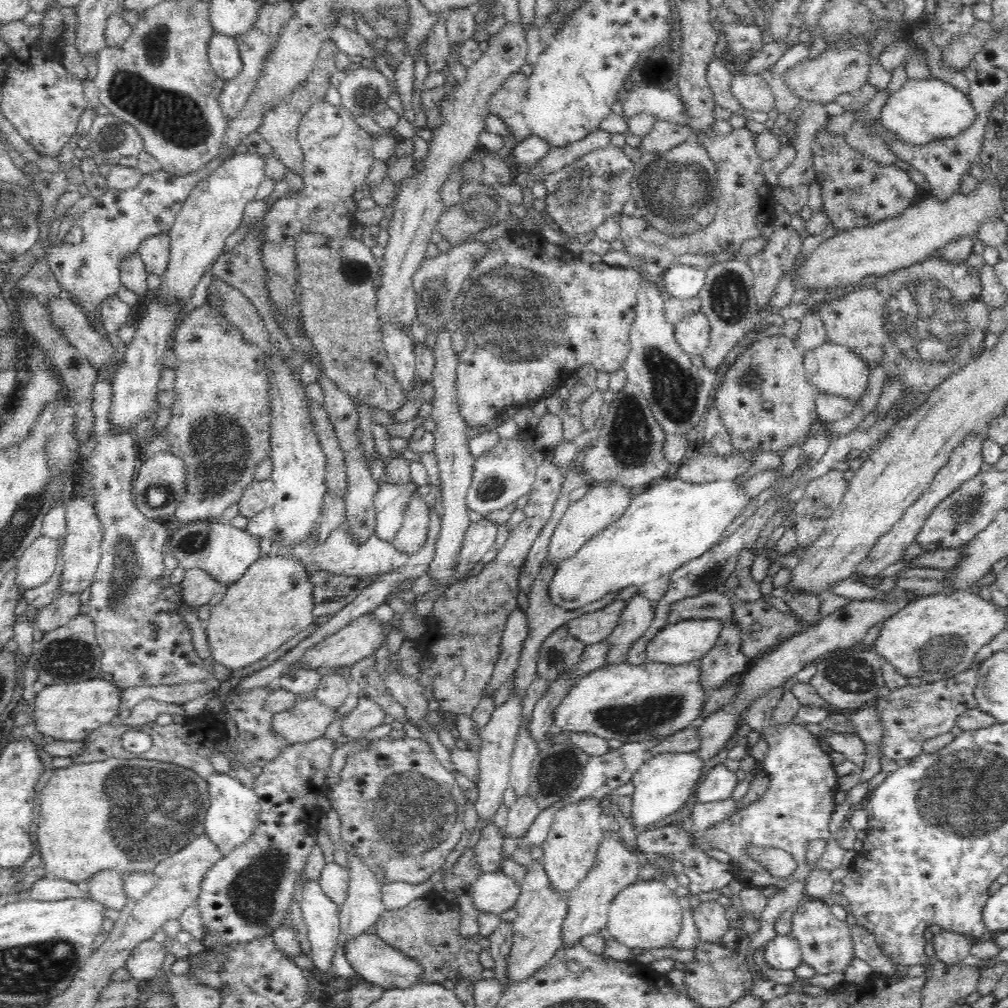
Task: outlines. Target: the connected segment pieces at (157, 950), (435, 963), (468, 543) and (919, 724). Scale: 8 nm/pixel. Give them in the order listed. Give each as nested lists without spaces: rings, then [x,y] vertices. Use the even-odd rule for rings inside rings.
[[[153,939],[144,940],[136,945],[124,967],[132,979],[143,983],[150,981],[161,970],[166,949],[163,943],[156,943]]]
[[[436,888],[427,892],[408,906],[398,910],[385,909],[376,921],[376,934],[388,946],[392,946],[413,958],[422,968],[421,980],[424,983],[444,984],[450,979],[455,983],[460,980],[478,982],[485,969],[479,961],[480,936],[474,935],[470,939],[460,935],[460,914],[453,904],[452,894]]]
[[[482,518],[477,523],[471,523],[464,534],[464,542],[458,554],[459,564],[455,582],[468,578],[468,573],[474,568],[477,562],[494,546],[498,534],[498,525],[493,519]]]
[[[972,663],[968,670],[949,679],[924,682],[919,686],[906,685],[891,692],[887,700],[872,702],[870,708],[880,713],[883,737],[877,750],[882,757],[895,761],[909,760],[922,753],[922,744],[930,738],[950,732],[957,725],[964,712],[977,708],[975,690],[980,678],[978,663]]]

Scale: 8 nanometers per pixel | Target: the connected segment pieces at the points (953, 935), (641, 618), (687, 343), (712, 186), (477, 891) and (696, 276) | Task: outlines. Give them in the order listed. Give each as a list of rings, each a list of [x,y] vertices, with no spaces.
[[[941,930],[933,936],[933,950],[940,962],[954,965],[970,954],[972,942],[962,933]]]
[[[640,594],[630,598],[622,610],[617,628],[607,637],[611,648],[606,656],[606,664],[626,663],[626,654],[630,652],[632,644],[649,630],[654,618],[655,608],[650,600]]]
[[[701,310],[692,312],[675,325],[674,336],[680,348],[690,356],[701,355],[710,342],[711,326]]]
[[[695,139],[676,146],[663,156],[642,152],[642,158],[635,164],[631,191],[637,214],[652,228],[673,238],[705,230],[714,221],[722,195],[714,162]]]
[[[502,871],[482,873],[471,886],[471,899],[480,912],[500,914],[514,906],[521,893],[516,883]]]
[[[676,262],[663,273],[665,290],[671,297],[695,297],[702,290],[706,272],[698,267]]]

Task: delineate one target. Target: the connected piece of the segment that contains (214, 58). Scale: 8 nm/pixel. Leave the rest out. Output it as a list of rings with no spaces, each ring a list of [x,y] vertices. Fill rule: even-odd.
[[[214,31],[208,43],[207,55],[216,71],[216,78],[220,77],[226,83],[232,82],[242,70],[243,62],[235,37]]]

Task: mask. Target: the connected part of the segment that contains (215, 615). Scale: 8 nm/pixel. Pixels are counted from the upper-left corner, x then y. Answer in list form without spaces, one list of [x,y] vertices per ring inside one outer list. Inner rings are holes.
[[[268,554],[260,557],[248,568],[241,580],[224,589],[223,600],[211,608],[208,619],[207,644],[211,651],[211,658],[218,664],[223,664],[230,670],[242,670],[246,666],[256,664],[258,660],[270,656],[282,644],[294,638],[298,633],[306,630],[316,618],[313,616],[315,606],[312,583],[308,577],[308,567],[292,556]]]

